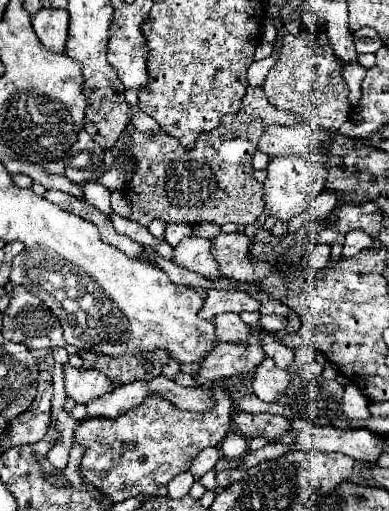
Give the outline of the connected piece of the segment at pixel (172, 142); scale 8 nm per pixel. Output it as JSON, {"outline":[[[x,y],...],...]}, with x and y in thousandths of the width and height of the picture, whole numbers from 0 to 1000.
{"outline":[[[638,170],[622,209],[602,225],[581,225],[571,241],[504,272],[499,292],[478,292],[458,272],[401,256],[365,264],[334,260],[334,284],[308,292],[303,303],[334,303],[344,339],[324,358],[324,378],[339,401],[329,429],[386,440],[396,429],[427,436],[519,436],[540,432],[555,440],[576,436],[653,436],[679,413],[674,374],[679,362],[653,350],[648,303],[658,299],[663,272],[689,245],[756,245],[766,241],[751,221],[715,217],[689,202],[684,182],[668,170]]]}

